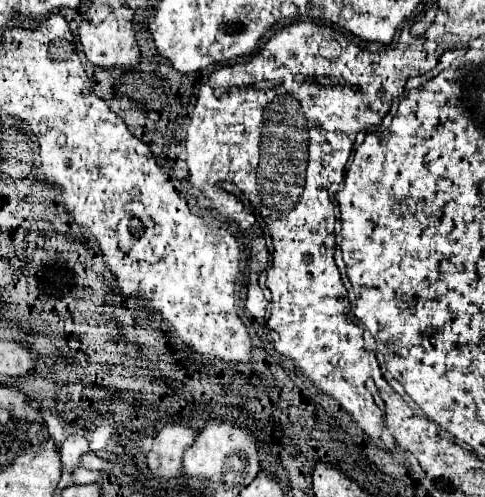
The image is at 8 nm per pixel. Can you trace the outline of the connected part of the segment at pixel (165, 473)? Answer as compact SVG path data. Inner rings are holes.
M167 424L153 440L147 452L149 472L157 478L171 480L181 470L181 456L193 444L195 434L187 424Z

